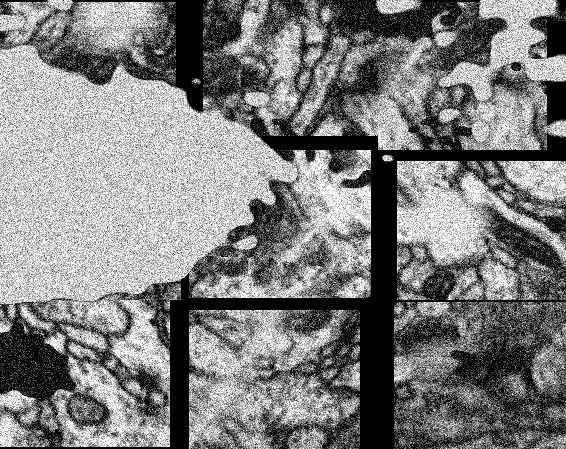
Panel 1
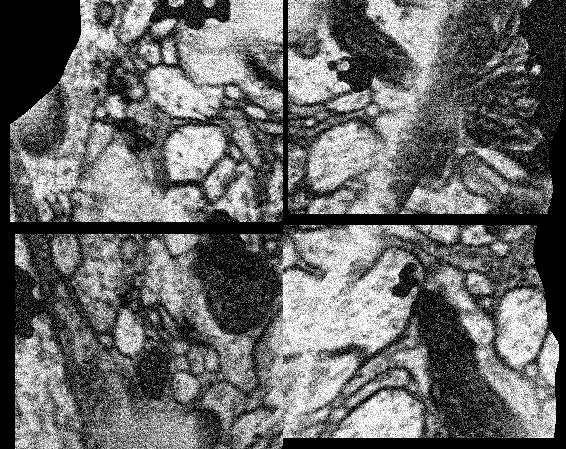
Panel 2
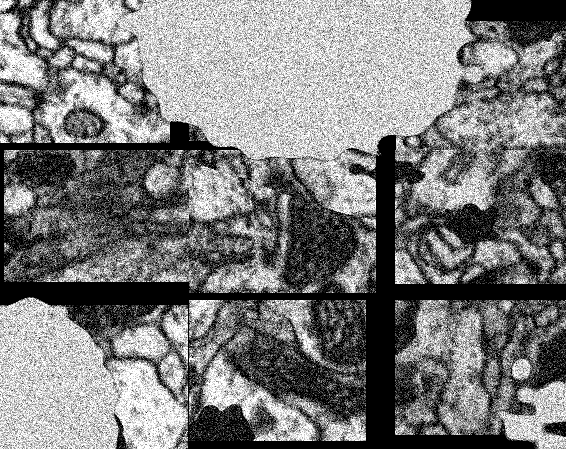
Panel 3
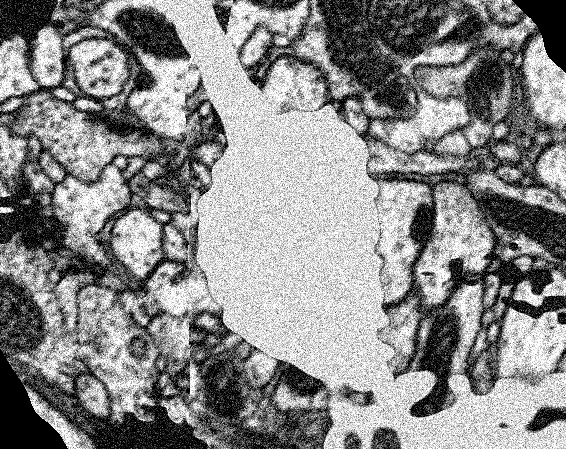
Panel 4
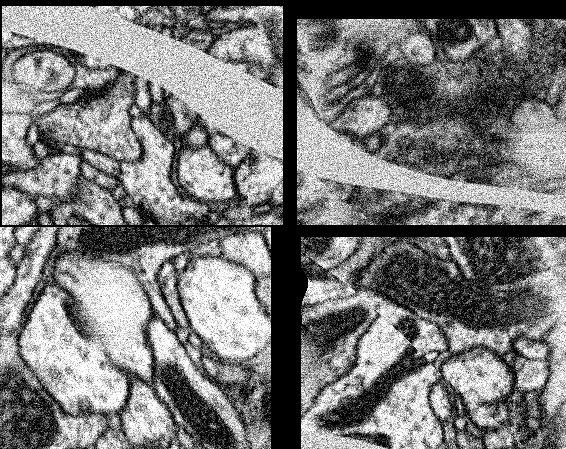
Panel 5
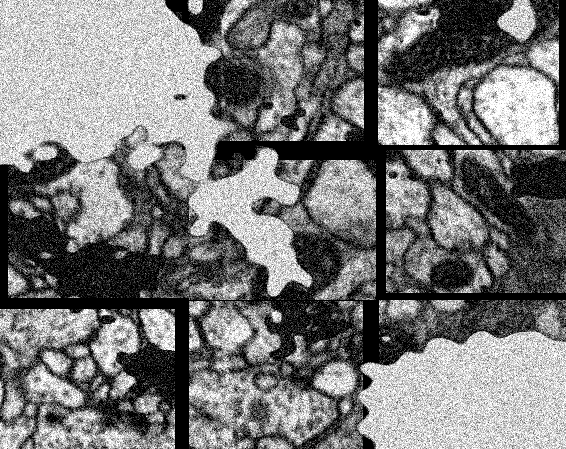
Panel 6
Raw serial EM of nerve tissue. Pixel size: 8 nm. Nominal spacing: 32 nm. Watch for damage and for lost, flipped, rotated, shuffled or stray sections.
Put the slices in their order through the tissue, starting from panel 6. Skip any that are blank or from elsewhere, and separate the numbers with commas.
6, 2, 4, 5, 1, 3

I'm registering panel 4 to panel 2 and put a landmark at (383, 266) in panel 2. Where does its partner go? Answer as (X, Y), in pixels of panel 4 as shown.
(440, 200)

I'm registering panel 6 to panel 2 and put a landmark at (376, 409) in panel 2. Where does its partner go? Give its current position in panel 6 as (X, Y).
(495, 114)

